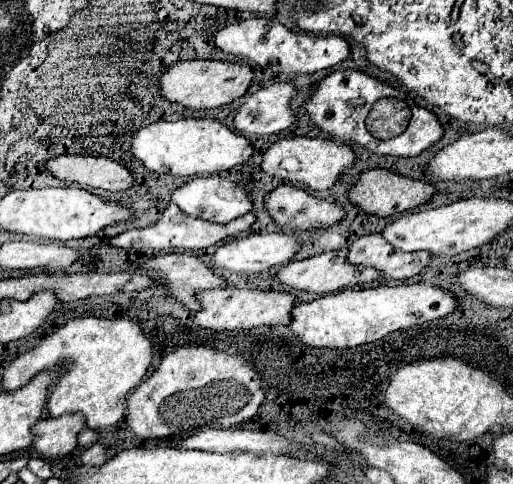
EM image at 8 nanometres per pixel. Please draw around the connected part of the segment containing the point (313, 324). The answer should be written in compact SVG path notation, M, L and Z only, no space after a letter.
M398 284L378 288L346 288L292 310L292 332L308 346L352 348L384 338L394 330L444 318L460 308L454 292L432 284Z

